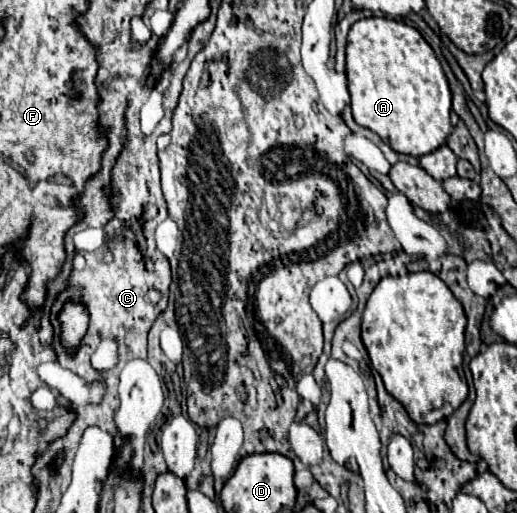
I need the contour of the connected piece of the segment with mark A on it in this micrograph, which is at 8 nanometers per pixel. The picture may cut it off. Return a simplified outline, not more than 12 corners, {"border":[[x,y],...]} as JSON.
{"border":[[415,27],[347,37],[355,123],[397,153],[447,143],[451,91]]}

